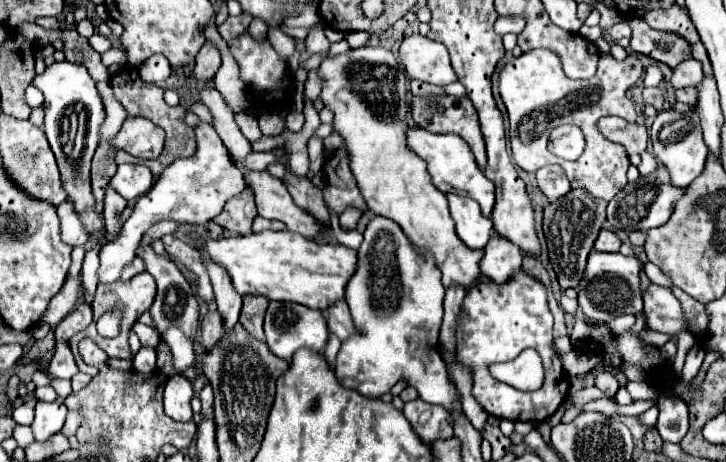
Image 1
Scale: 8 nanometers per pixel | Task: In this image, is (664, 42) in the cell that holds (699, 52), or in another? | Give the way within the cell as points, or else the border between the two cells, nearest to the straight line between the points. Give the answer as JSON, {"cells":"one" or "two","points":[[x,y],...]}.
{"cells":"two","points":[[644,18],[644,21],[652,29],[675,33],[682,37],[682,39],[685,39],[691,47],[692,58]]}

